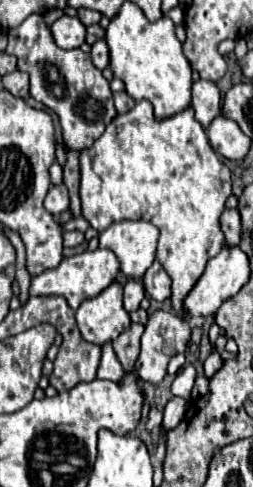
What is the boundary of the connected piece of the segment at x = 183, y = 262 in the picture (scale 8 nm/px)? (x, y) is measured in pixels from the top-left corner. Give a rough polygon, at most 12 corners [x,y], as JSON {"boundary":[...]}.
{"boundary":[[186,109],[116,115],[80,153],[82,217],[160,229],[172,307],[224,247],[228,167]]}

